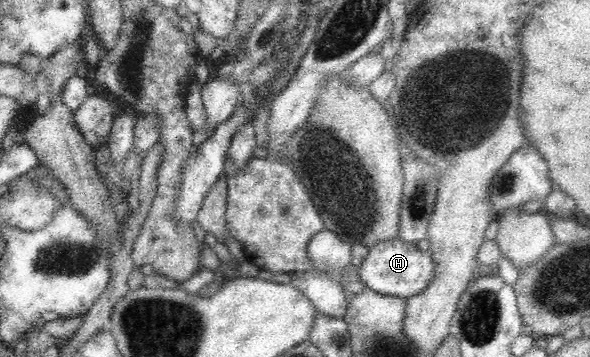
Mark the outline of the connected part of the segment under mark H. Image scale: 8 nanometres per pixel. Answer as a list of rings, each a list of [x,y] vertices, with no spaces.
[[[393,237],[368,248],[367,255],[358,267],[358,272],[363,284],[374,292],[407,299],[422,293],[430,285],[435,275],[435,268],[436,263],[430,248],[421,251],[416,244]]]

